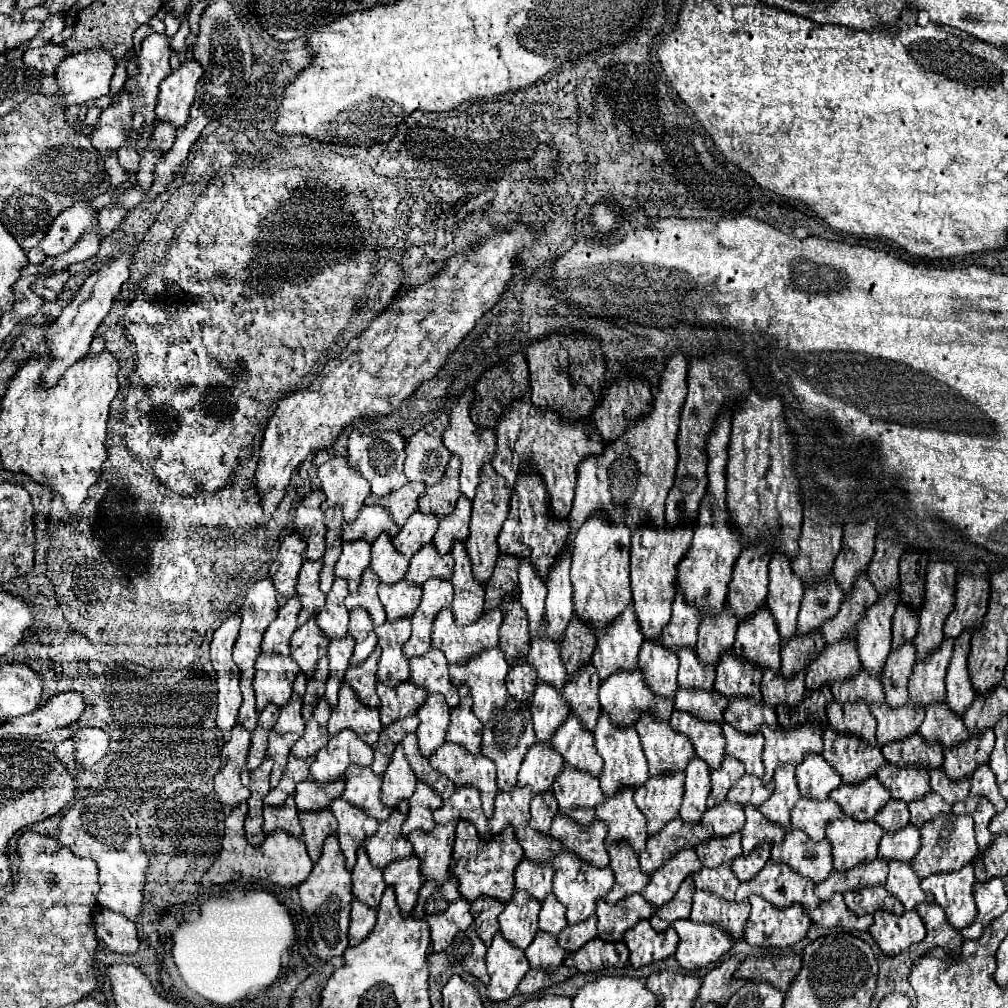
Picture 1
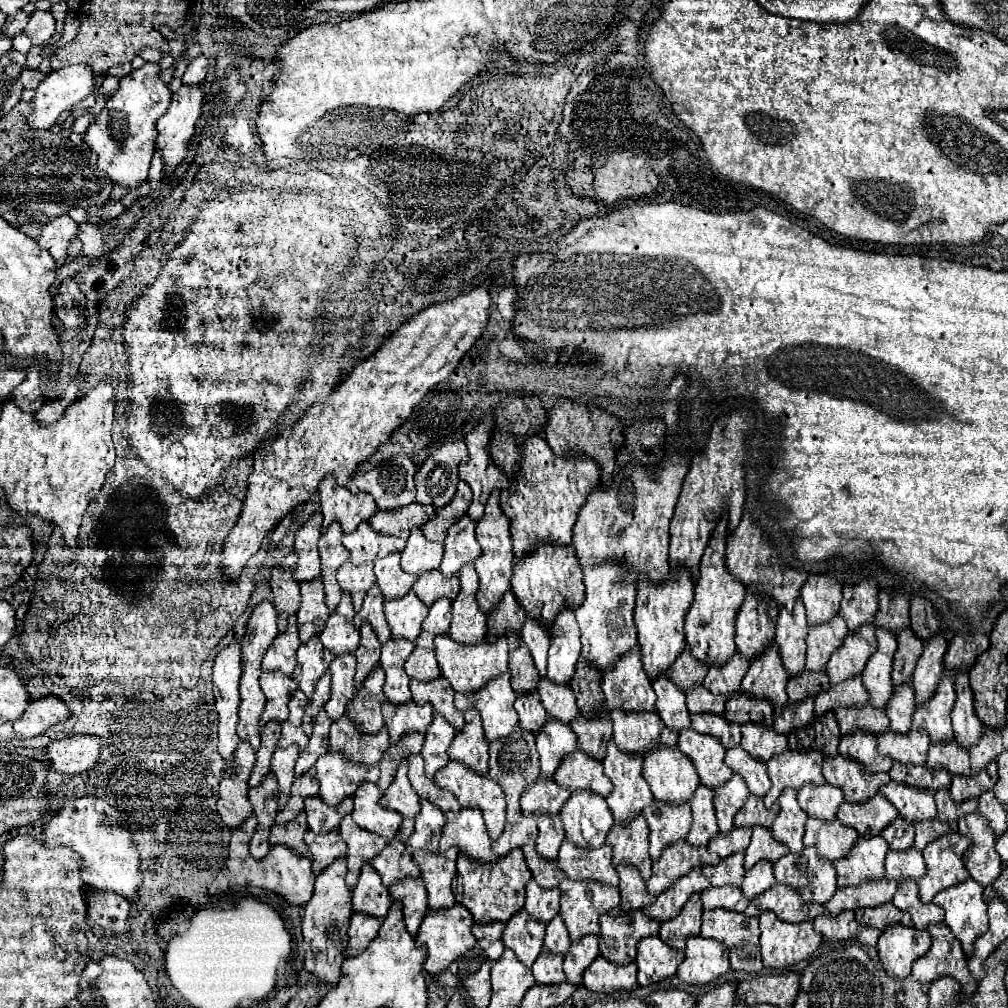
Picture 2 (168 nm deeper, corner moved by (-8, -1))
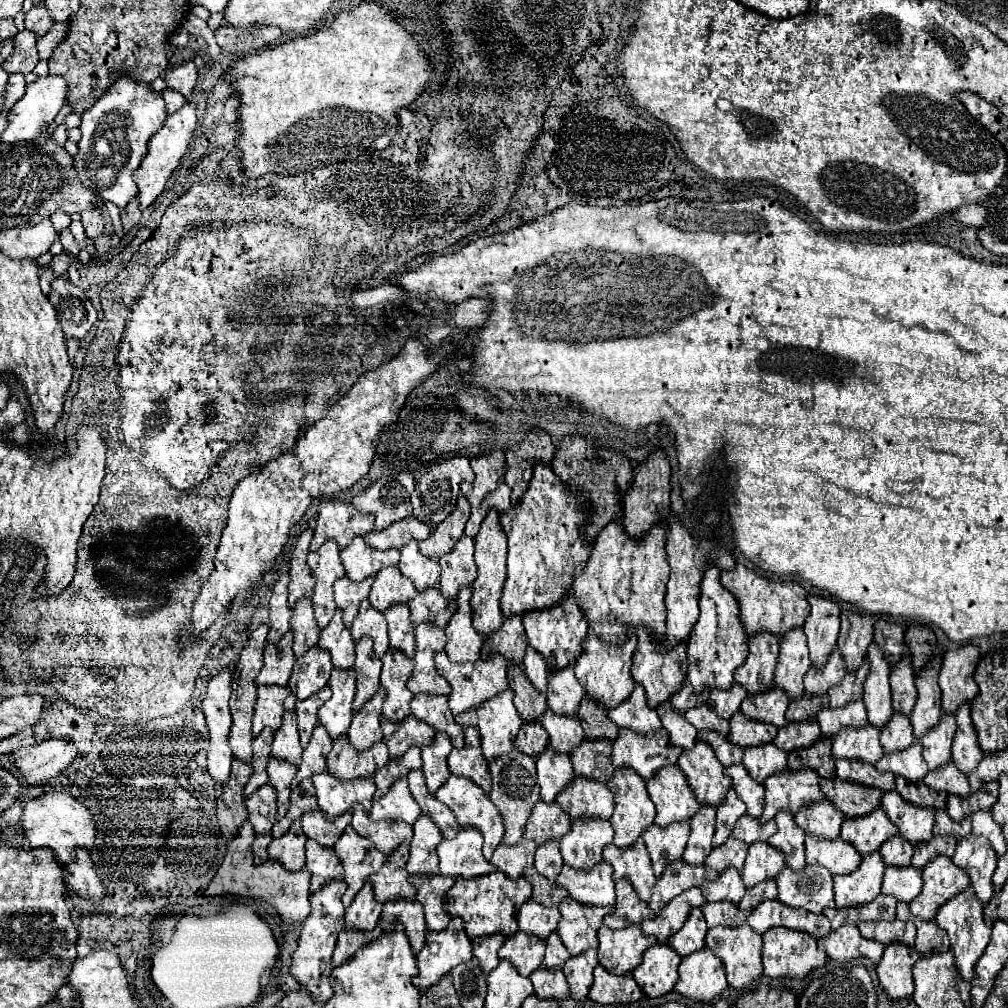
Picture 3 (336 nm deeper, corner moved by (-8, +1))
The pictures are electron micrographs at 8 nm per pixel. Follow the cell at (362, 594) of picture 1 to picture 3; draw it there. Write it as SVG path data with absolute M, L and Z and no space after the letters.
M369 600L359 604L359 614L353 620L351 634L355 640L361 636L371 636L373 638L373 648L375 654L381 658L387 648L389 648L389 638L387 638L387 626L385 626L385 616L371 606Z

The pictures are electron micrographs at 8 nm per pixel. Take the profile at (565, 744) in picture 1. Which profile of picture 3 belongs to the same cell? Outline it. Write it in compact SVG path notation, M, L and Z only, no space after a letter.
M575 776L555 800L563 810L569 808L571 818L597 816L607 820L613 814L613 792L603 782L587 776Z

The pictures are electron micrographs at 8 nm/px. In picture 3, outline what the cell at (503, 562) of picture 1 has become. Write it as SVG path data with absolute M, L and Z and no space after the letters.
M511 614L511 616L505 618L505 622L499 630L485 636L481 656L485 658L489 654L501 654L507 660L521 662L525 648L527 648L527 642L525 642L523 620L521 620L519 614Z

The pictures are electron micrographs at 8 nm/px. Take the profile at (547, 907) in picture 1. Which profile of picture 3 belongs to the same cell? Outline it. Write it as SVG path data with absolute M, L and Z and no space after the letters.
M553 932L547 938L547 952L545 952L545 966L547 968L555 968L555 966L563 966L569 960L569 950L565 950L561 938L557 936L557 932Z

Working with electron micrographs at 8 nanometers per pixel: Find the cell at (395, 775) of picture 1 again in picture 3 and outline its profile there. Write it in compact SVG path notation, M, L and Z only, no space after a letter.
M405 778L397 780L389 788L389 792L383 798L373 800L373 806L371 806L373 820L403 820L407 824L413 824L419 814L421 810L417 802L413 802L413 796L409 794Z

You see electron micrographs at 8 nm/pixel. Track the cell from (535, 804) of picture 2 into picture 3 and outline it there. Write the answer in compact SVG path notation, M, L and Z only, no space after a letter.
M539 800L531 810L523 836L535 840L537 844L543 844L547 840L561 838L563 834L569 832L569 828L571 828L569 814L565 814L561 806L557 806L555 802Z

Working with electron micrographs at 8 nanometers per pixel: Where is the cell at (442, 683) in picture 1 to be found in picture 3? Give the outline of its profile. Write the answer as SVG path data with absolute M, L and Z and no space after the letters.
M415 694L411 700L411 714L435 730L449 734L455 748L463 746L463 728L453 720L447 706L447 696L443 694Z

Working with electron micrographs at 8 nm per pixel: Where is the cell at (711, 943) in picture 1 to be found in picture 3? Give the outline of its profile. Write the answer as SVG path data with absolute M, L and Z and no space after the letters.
M709 948L697 950L685 956L679 964L679 980L675 990L691 1000L709 1002L727 988L725 968L715 954L709 954Z

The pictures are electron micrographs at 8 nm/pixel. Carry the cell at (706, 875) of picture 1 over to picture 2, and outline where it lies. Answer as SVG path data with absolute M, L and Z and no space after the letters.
M725 886L725 888L709 888L701 894L701 904L705 910L715 910L715 908L723 908L723 910L733 910L733 912L743 912L749 904L749 900L745 900L745 896L741 896L739 888L733 886Z

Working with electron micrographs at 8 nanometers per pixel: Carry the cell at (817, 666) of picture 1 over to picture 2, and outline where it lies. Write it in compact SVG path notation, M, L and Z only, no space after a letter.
M861 676L849 678L843 684L829 686L827 692L819 692L815 698L815 716L823 716L825 712L835 712L837 708L861 706L869 700L869 694L861 682Z

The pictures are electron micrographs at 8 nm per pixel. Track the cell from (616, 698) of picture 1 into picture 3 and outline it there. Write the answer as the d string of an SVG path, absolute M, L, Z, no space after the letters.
M619 728L619 736L613 740L613 766L633 768L647 780L655 770L677 764L681 750L669 746L667 736L665 728L653 730L653 734L633 734L633 730Z

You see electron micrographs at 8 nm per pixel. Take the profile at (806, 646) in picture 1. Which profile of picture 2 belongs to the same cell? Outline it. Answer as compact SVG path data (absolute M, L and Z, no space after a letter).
M803 672L789 680L787 684L787 696L791 704L797 704L799 700L807 700L809 696L817 696L817 692L829 688L829 678L825 672Z

